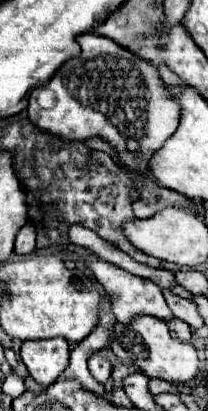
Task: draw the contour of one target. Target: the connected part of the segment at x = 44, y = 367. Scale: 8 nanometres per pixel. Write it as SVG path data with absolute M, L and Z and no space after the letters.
M63 337L33 339L21 345L21 359L31 377L43 387L57 381L69 365L69 343Z

